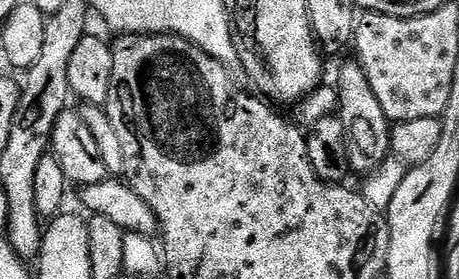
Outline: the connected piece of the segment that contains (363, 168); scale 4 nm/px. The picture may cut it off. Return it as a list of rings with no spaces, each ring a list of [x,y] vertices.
[[[358,63],[345,65],[341,69],[335,81],[338,95],[337,108],[343,127],[349,130],[349,142],[347,143],[347,155],[349,156],[349,168],[354,174],[372,174],[378,170],[390,156],[389,134],[391,122],[389,117],[379,107],[379,99],[375,99],[375,91],[371,91],[371,83],[367,81],[367,75],[363,67]]]

